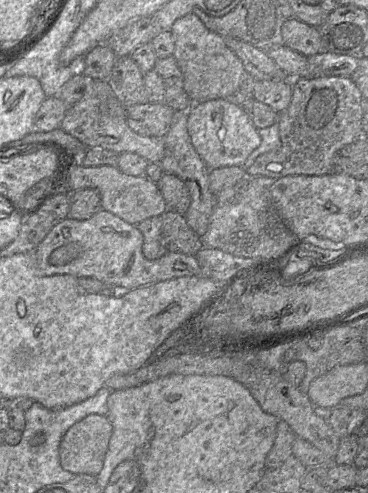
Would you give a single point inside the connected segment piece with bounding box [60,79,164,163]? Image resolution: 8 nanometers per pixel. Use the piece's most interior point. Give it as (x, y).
(83, 120)

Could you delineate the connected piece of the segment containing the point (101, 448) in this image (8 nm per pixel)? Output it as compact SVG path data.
M91 414L75 423L60 442L61 467L75 475L97 476L103 467L112 431L107 416Z

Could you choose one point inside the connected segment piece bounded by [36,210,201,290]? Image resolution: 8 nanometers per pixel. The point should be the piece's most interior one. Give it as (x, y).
(105, 247)

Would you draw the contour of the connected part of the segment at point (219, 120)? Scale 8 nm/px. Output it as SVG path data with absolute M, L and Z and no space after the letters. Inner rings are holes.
M226 99L193 103L187 110L187 130L191 142L210 169L243 166L250 153L261 143L261 137L241 105Z

